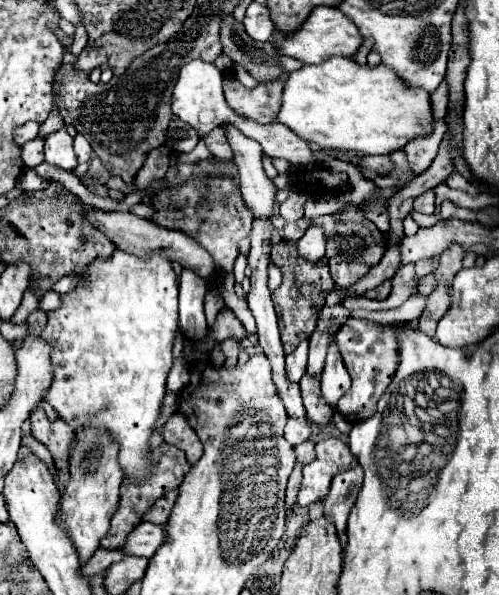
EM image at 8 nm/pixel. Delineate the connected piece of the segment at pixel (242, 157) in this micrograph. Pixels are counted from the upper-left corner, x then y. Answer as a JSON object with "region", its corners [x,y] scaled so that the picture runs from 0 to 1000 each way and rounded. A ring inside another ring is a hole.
{"region":[[[449,208],[449,218],[457,242],[469,255],[469,272],[477,279],[477,309],[493,350],[509,360],[509,370],[545,373],[553,350],[553,313],[525,282],[521,239],[489,229],[469,208]]]}

